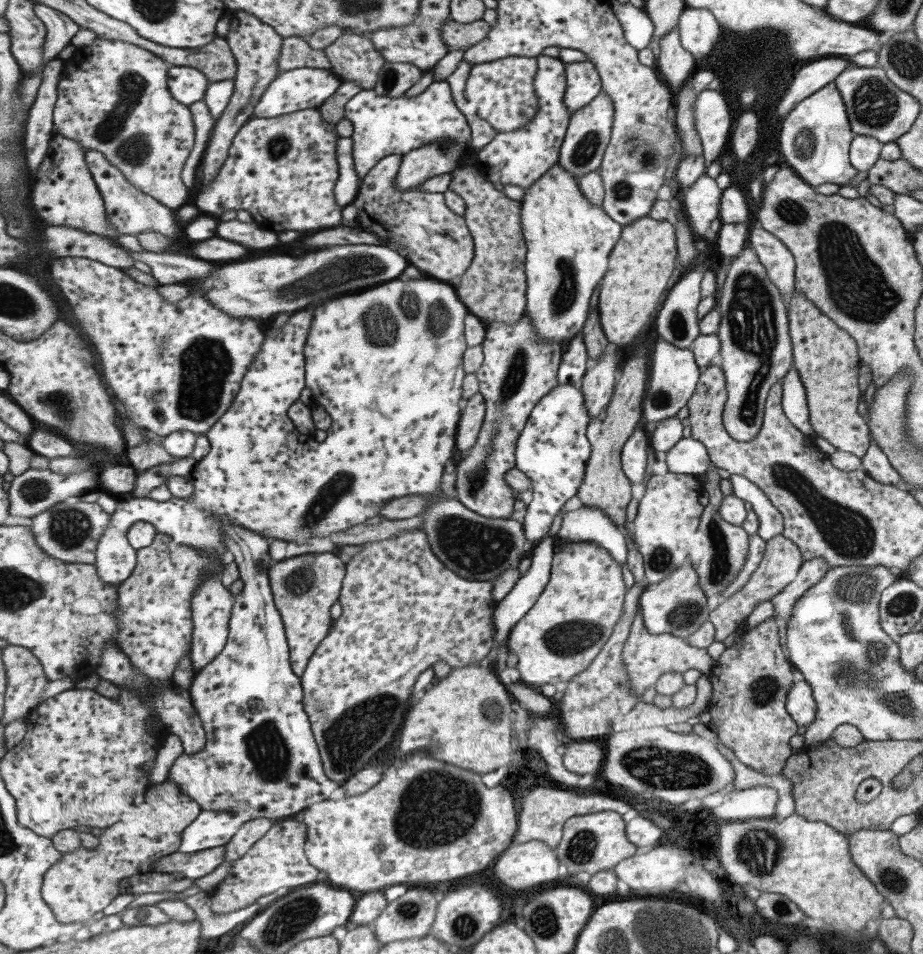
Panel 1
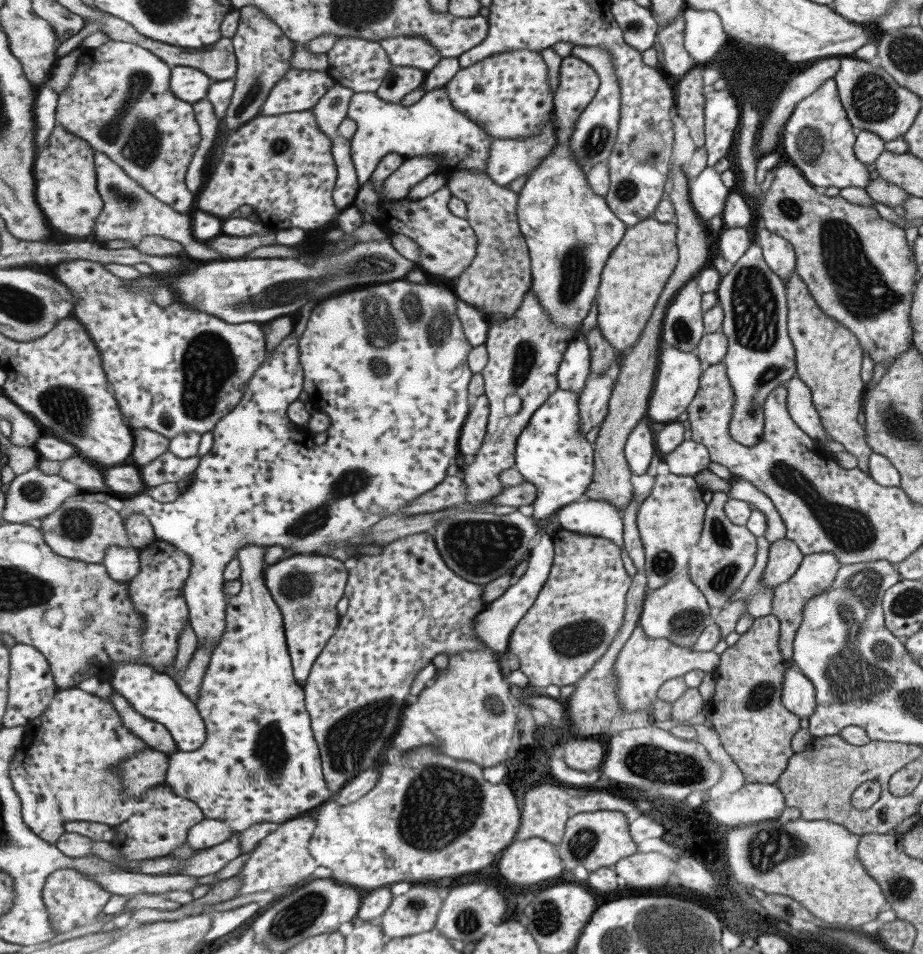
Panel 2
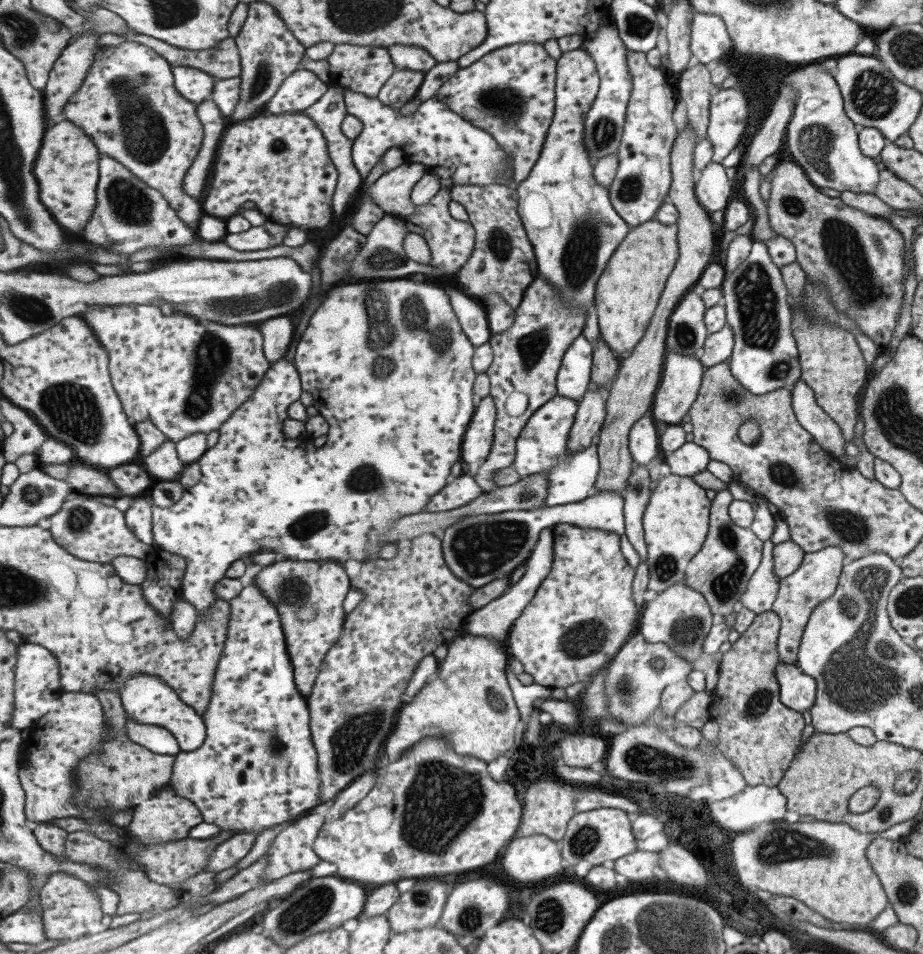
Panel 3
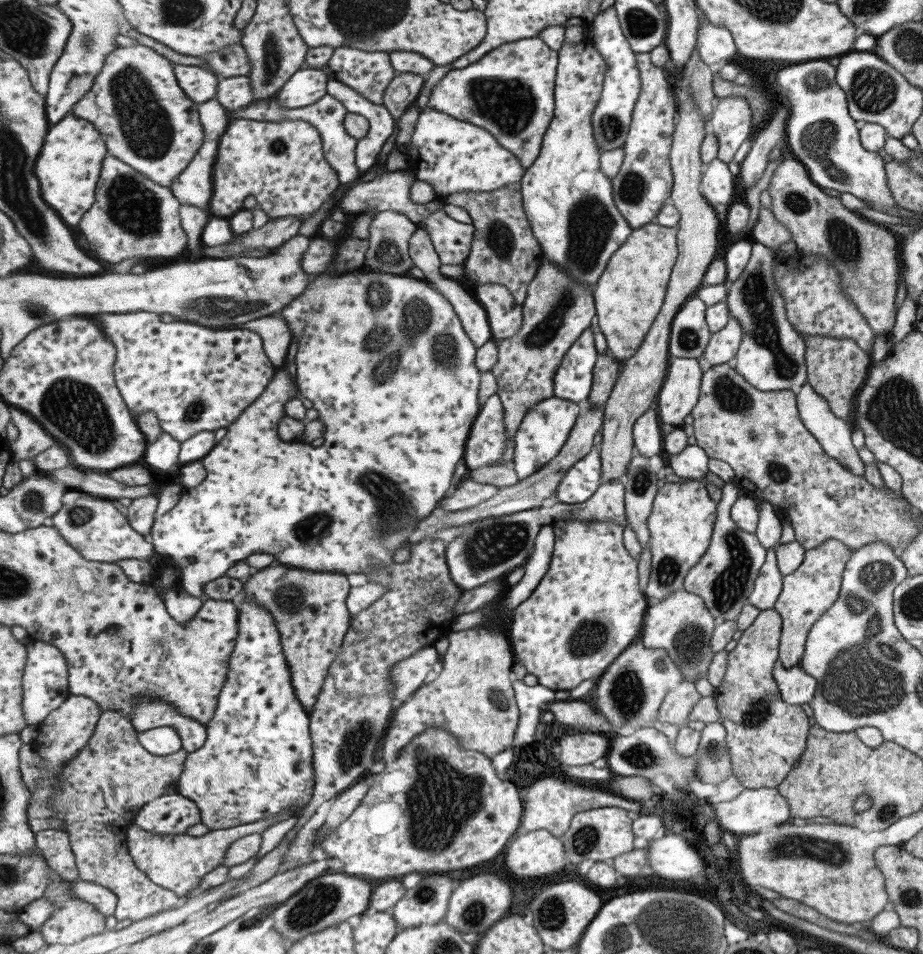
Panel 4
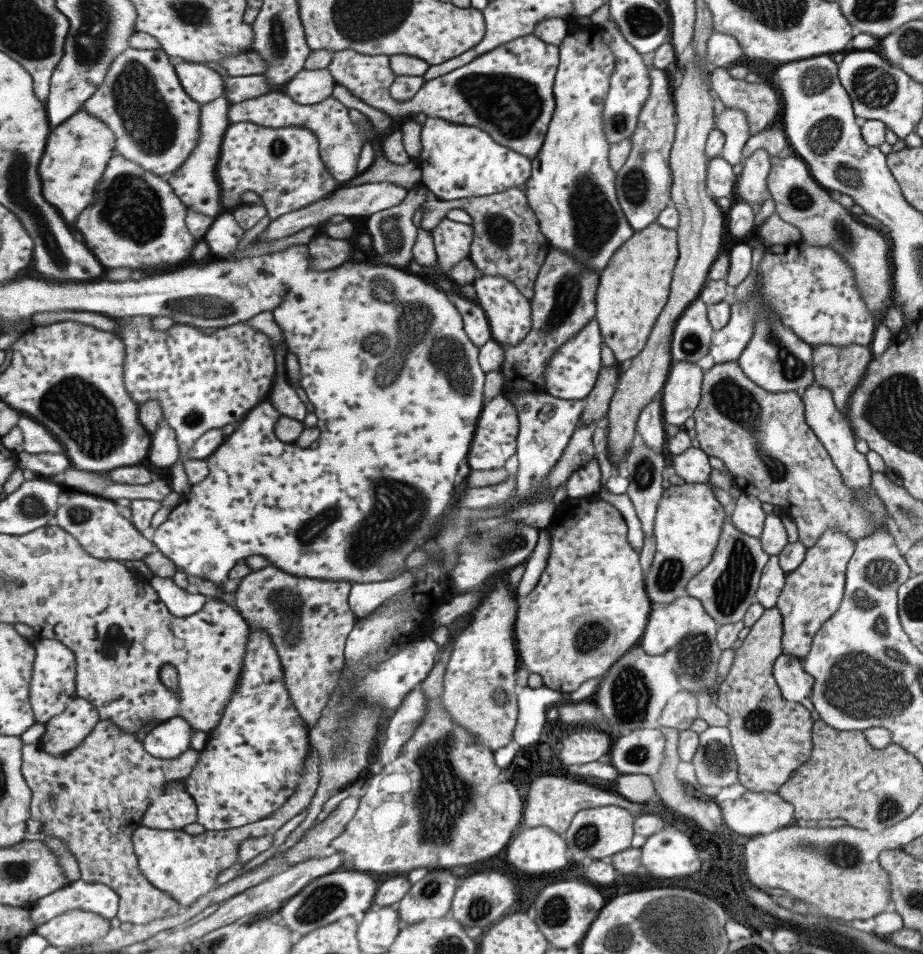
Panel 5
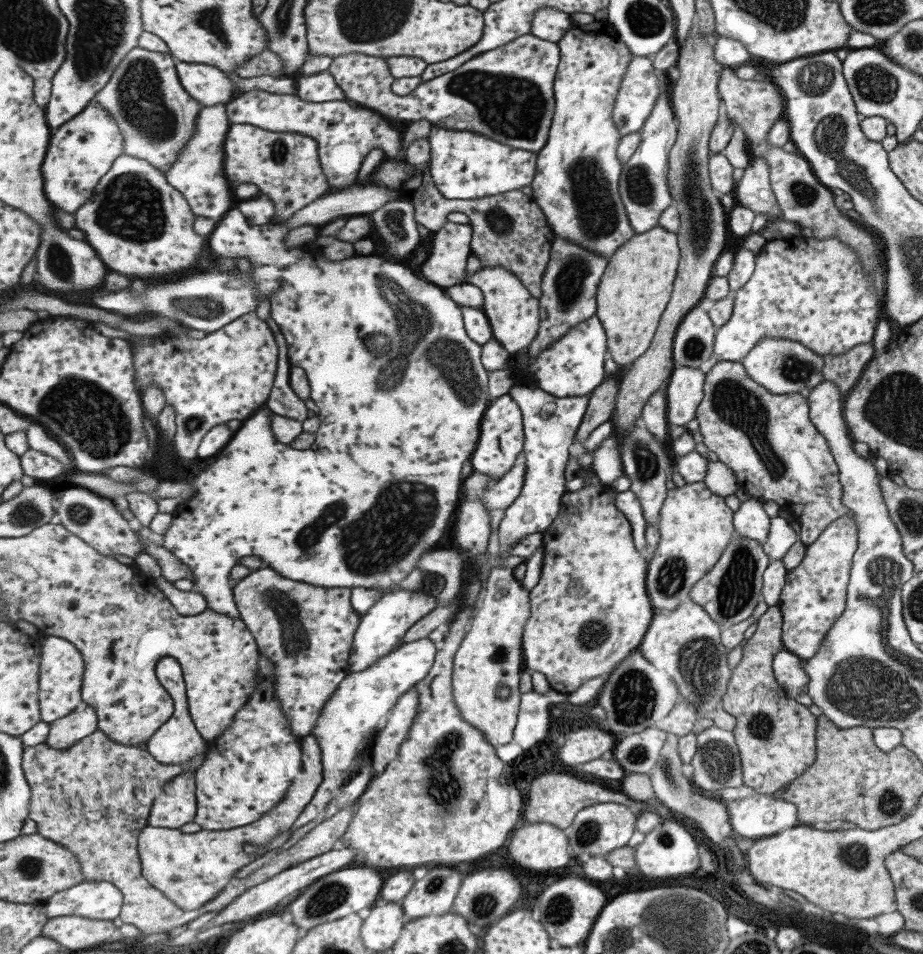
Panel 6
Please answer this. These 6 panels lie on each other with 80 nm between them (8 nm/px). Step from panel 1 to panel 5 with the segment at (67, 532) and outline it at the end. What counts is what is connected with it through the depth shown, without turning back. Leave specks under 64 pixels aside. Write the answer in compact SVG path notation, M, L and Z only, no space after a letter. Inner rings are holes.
M66 491L60 498L56 520L59 526L73 534L93 558L121 562L144 561L149 554L157 550L153 545L155 542L147 540L133 522L121 516L119 511L119 506L111 499L105 500L99 495L78 491Z

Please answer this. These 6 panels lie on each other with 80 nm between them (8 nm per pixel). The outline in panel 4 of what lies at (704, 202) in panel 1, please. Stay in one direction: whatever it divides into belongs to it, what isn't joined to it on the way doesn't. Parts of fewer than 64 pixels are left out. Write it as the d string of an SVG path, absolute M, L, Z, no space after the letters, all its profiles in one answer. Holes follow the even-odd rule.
M715 157L705 165L700 185L701 194L710 205L725 204L728 206L733 196L733 179L734 176L727 169L727 163Z

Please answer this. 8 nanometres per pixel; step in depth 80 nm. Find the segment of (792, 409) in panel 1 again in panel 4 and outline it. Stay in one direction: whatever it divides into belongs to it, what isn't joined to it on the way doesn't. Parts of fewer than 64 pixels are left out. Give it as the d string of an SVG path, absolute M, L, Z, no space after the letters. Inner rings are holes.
M805 383L801 386L795 396L801 424L803 424L803 427L815 438L823 452L856 478L863 478L864 463L861 462L859 456L857 456L856 449L851 443L850 436L853 428L847 426L847 424L843 422L843 419L837 418L829 410L827 401L820 394L817 394L817 391L814 391L809 384Z

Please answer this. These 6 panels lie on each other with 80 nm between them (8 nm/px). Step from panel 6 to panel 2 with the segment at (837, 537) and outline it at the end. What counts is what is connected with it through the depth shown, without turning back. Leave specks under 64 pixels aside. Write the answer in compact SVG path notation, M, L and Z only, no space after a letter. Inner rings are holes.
M820 552L819 554L804 556L797 570L785 582L773 588L770 613L776 616L779 621L778 649L785 660L789 661L793 654L792 642L802 619L802 608L808 603L810 598L821 594L832 585L837 569L841 566L839 561L830 552Z

